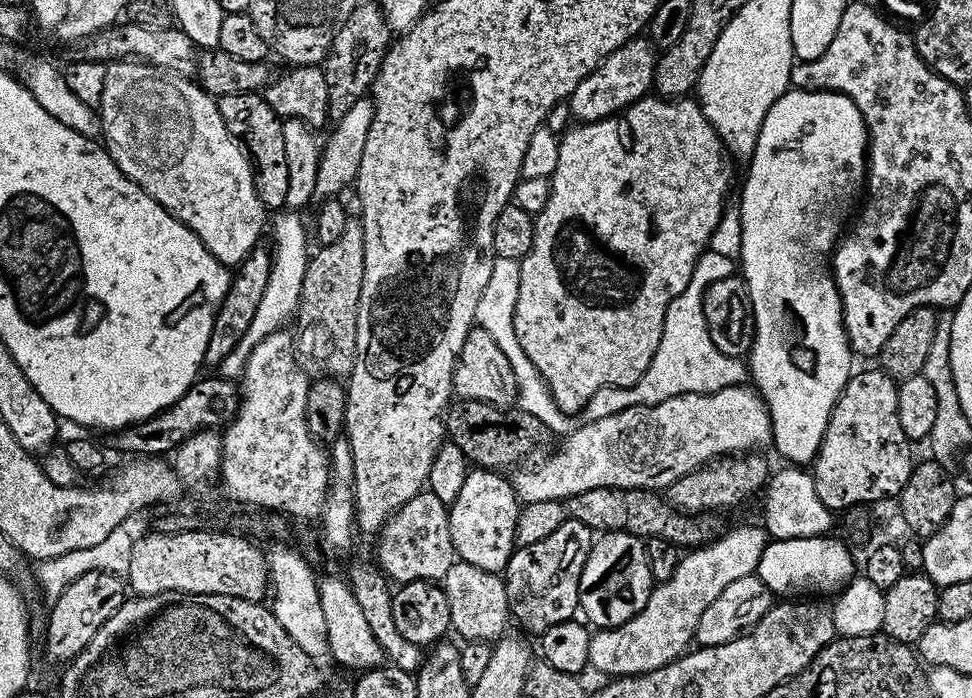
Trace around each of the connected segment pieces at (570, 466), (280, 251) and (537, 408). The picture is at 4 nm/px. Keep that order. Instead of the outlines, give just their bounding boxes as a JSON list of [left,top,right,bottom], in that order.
[[511,386,772,504],[216,209,310,382],[475,258,570,434]]

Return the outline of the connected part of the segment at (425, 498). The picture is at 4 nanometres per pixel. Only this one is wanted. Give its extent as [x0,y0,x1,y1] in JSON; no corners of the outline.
[374,490,458,586]

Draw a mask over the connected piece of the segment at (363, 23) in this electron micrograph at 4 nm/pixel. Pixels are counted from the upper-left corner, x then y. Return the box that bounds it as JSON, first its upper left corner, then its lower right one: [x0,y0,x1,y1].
[322,2,390,118]

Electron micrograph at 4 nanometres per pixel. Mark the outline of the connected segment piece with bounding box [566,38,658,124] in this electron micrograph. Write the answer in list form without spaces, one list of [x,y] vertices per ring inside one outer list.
[[[633,38],[627,40],[618,50],[611,52],[593,72],[586,74],[586,78],[582,78],[582,82],[578,82],[578,86],[574,86],[572,95],[566,101],[568,109],[572,111],[573,117],[577,121],[589,124],[595,120],[612,116],[616,112],[621,112],[623,108],[629,108],[635,100],[642,100],[653,91],[657,59],[657,53],[647,39]]]

